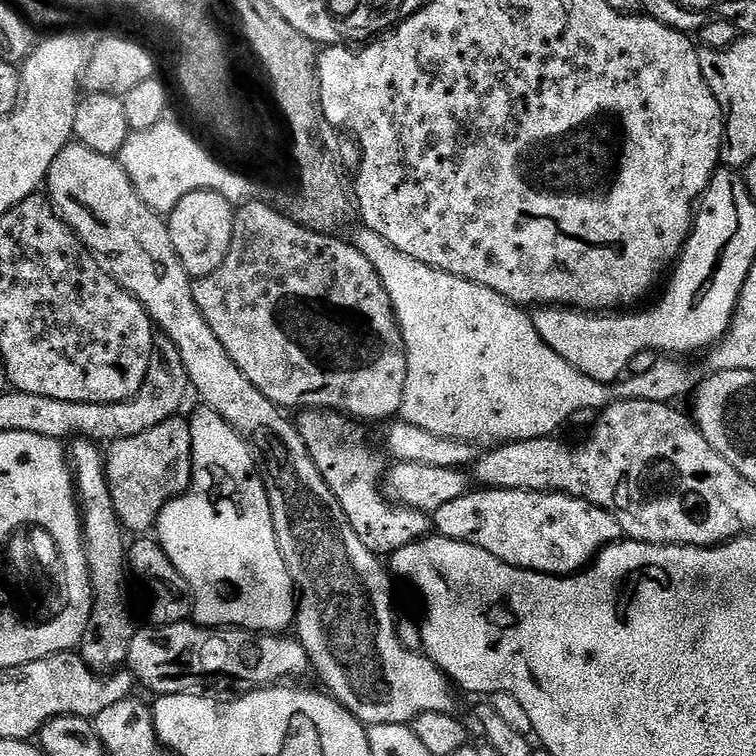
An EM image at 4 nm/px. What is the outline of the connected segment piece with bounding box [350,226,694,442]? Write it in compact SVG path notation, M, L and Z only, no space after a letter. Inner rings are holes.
M363 226L357 228L357 232L350 236L350 242L366 254L370 266L378 270L378 278L382 278L382 286L386 286L386 294L396 312L408 355L408 377L400 412L408 423L422 426L422 430L430 430L430 434L473 442L533 440L559 433L556 431L580 411L595 413L618 400L672 404L679 396L693 391L692 368L683 364L680 358L658 358L653 368L642 374L631 374L621 384L590 378L542 342L532 316L524 313L527 311L523 307L511 304L502 298L502 294L486 286L446 274L402 254L402 250L390 246L390 242L386 242L382 234L374 234L374 230Z

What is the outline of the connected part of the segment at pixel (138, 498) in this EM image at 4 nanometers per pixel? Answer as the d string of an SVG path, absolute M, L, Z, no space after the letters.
M183 415L172 416L166 422L161 422L159 426L153 426L150 430L138 434L135 438L122 438L118 442L107 445L106 459L104 469L108 475L108 485L110 486L110 498L114 502L114 510L118 514L120 524L124 527L125 533L140 532L136 534L148 534L156 527L156 520L162 514L162 510L168 505L169 500L177 500L179 496L184 495L192 484L192 439L190 438L190 423Z

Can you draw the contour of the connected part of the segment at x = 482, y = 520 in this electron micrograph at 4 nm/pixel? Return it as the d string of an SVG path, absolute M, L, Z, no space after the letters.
M497 488L469 490L462 498L454 498L454 502L438 506L438 510L431 513L430 520L441 536L473 544L510 566L525 568L528 572L543 572L546 576L571 576L584 571L609 544L617 543L624 536L614 514L564 492L523 492Z

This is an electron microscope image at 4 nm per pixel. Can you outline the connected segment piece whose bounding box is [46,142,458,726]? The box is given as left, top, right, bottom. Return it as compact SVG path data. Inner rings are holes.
M69 142L58 158L54 158L48 171L46 195L61 218L76 231L76 237L93 256L103 261L121 288L142 302L153 325L178 346L178 354L182 354L182 362L186 362L188 383L195 395L197 392L204 399L201 400L203 407L213 408L252 449L270 498L276 541L292 575L293 585L298 589L294 636L306 650L309 665L325 684L321 685L365 726L411 725L418 714L455 713L458 692L448 675L427 655L406 650L402 642L398 642L398 616L392 613L393 577L385 561L368 549L358 534L354 534L354 526L350 526L338 498L330 486L326 486L318 466L314 466L314 458L310 458L306 442L302 442L295 423L287 420L284 417L287 415L270 402L270 398L266 398L266 394L262 394L262 390L258 390L238 366L234 366L230 354L226 354L222 342L218 342L214 330L210 330L206 318L202 318L202 310L198 310L198 302L194 302L192 293L193 277L189 276L174 250L165 217L150 210L150 206L138 198L119 159L98 154L98 150L90 150L75 142Z

